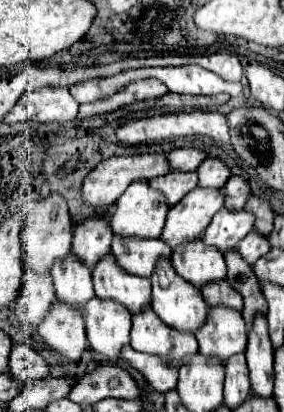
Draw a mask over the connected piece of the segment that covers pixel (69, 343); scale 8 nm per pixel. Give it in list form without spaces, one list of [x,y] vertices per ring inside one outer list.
[[[54,301],[46,321],[38,325],[38,331],[44,343],[64,359],[74,361],[88,347],[84,317],[78,317],[78,313],[74,313],[70,305],[62,305],[62,301]]]

